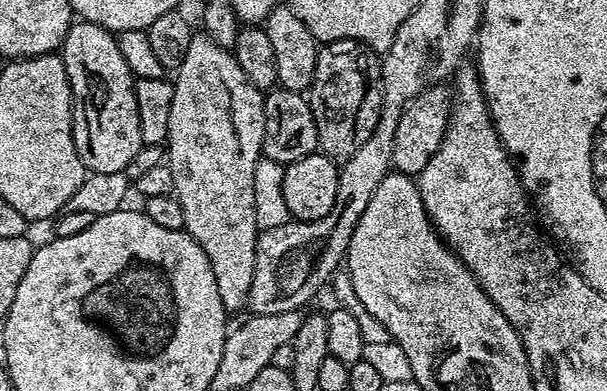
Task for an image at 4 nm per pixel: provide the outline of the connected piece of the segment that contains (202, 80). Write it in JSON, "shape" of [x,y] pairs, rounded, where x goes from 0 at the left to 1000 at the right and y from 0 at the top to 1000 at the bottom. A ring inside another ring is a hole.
{"shape":[[[334,79],[320,82],[315,120],[301,161],[288,179],[282,307],[275,312],[275,419],[285,460],[283,496],[301,529],[305,593],[313,596],[334,632],[354,693],[354,734],[367,765],[372,803],[384,806],[410,775],[414,714],[420,703],[423,639],[423,542],[420,540],[420,427],[432,409],[430,368],[437,322],[437,251],[400,192],[400,171],[386,151],[379,128],[361,120]]]}

